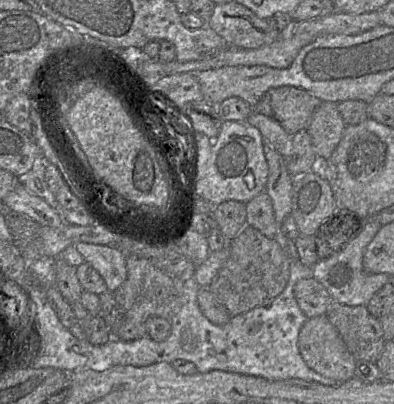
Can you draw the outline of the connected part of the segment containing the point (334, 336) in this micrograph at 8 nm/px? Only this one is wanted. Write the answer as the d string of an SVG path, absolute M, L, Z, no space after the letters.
M325 315L307 319L299 333L298 347L306 364L322 376L338 383L355 377L357 360Z

